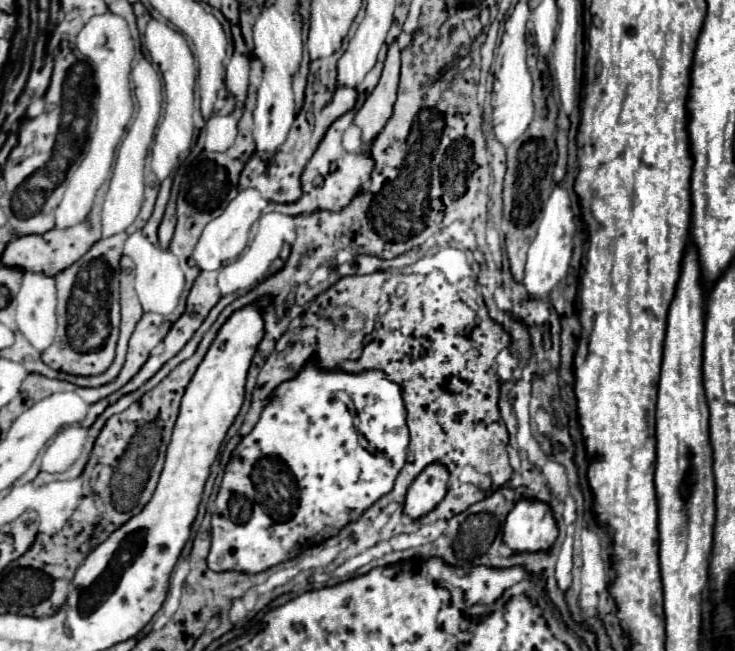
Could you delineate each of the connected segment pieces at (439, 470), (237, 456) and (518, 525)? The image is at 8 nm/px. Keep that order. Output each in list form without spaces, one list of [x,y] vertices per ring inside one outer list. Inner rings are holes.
[[[428,464],[408,488],[408,496],[404,502],[404,512],[410,518],[420,518],[426,512],[434,510],[438,502],[446,496],[450,472],[444,464]]]
[[[314,354],[304,364],[304,368],[296,374],[296,378],[284,382],[282,386],[278,386],[272,392],[268,404],[264,406],[264,410],[260,414],[258,424],[252,428],[252,432],[248,436],[244,436],[240,440],[240,444],[232,452],[232,458],[226,466],[226,472],[224,472],[224,478],[222,478],[222,484],[220,484],[220,490],[216,496],[216,512],[212,514],[208,568],[214,572],[236,570],[236,572],[246,572],[246,574],[258,574],[280,562],[286,562],[286,560],[298,556],[308,546],[310,540],[322,542],[334,534],[338,534],[340,528],[350,522],[350,518],[348,518],[350,512],[364,512],[378,498],[382,498],[384,494],[388,494],[392,490],[398,472],[406,464],[406,448],[408,448],[408,440],[410,440],[406,418],[408,418],[408,410],[404,406],[402,386],[392,382],[382,370],[364,370],[358,374],[344,372],[344,370],[324,370],[320,366],[318,356]]]
[[[538,498],[518,500],[504,524],[504,544],[514,552],[546,550],[554,544],[556,536],[558,526],[552,506]]]

